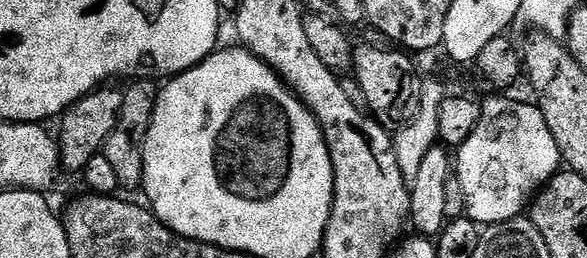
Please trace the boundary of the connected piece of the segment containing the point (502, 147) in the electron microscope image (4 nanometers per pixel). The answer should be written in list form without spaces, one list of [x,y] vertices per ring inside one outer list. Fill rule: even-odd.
[[[508,95],[492,96],[496,97],[480,105],[480,118],[470,139],[466,139],[466,143],[462,143],[454,153],[454,176],[462,187],[467,216],[481,227],[503,227],[509,221],[517,220],[523,214],[520,212],[529,208],[536,194],[562,169],[559,145],[547,126],[540,106],[511,101]]]

